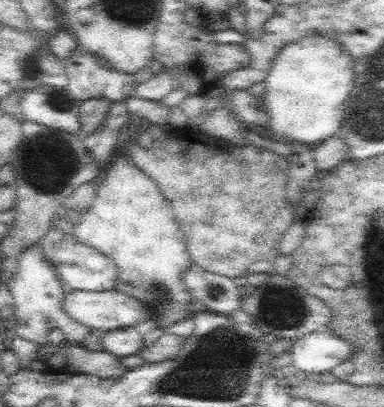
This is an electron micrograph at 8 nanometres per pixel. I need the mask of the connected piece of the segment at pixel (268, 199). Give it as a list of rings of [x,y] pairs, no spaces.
[[[189,124],[185,127],[170,127],[169,138],[166,138],[166,134],[164,133],[164,138],[160,140],[155,139],[149,148],[143,149],[136,138],[134,140],[129,139],[126,153],[132,158],[134,164],[139,169],[157,182],[165,198],[171,203],[176,221],[179,223],[186,238],[186,245],[191,255],[192,264],[197,264],[197,266],[204,268],[206,271],[232,279],[235,276],[247,277],[249,274],[259,274],[259,272],[268,273],[272,276],[275,274],[275,260],[277,260],[277,256],[281,255],[280,240],[283,238],[285,232],[287,232],[287,229],[293,224],[295,214],[295,206],[288,199],[287,194],[289,160],[287,156],[283,158],[284,155],[281,151],[273,152],[273,150],[255,145],[234,145],[226,140],[206,135],[192,124]]]

